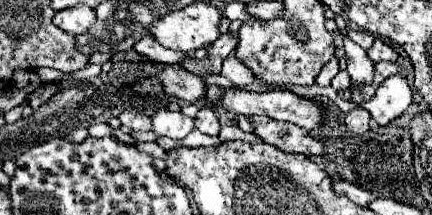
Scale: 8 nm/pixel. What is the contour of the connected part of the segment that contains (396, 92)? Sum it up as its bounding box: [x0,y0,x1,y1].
[362,75,412,125]

